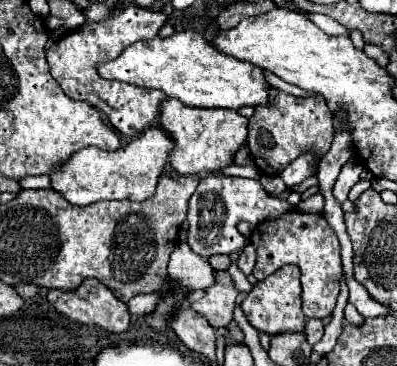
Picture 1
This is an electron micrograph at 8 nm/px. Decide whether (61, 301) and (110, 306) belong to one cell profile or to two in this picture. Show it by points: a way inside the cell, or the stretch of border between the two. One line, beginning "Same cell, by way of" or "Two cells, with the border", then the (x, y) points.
Same cell, by way of (63, 297), (74, 299), (89, 307)

